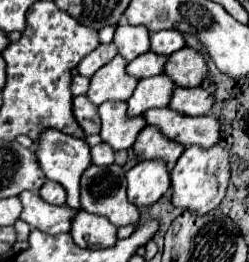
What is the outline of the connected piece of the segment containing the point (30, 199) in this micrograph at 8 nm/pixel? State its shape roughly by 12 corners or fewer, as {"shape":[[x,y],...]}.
{"shape":[[32,191],[18,195],[20,219],[50,235],[66,233],[74,209]]}

